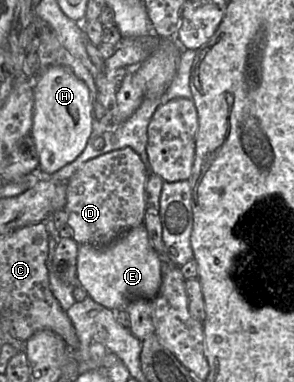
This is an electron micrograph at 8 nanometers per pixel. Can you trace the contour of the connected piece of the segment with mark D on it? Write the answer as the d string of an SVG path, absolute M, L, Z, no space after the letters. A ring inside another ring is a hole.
M125 147L122 149L114 150L95 158L86 161L80 169L78 169L67 181L67 192L66 192L66 203L63 210L68 216L67 224L73 230L72 238L78 245L89 244L94 247L105 247L115 241L122 234L128 230L137 227L144 222L145 214L145 183L147 179L146 168L140 158L140 156L130 147Z

